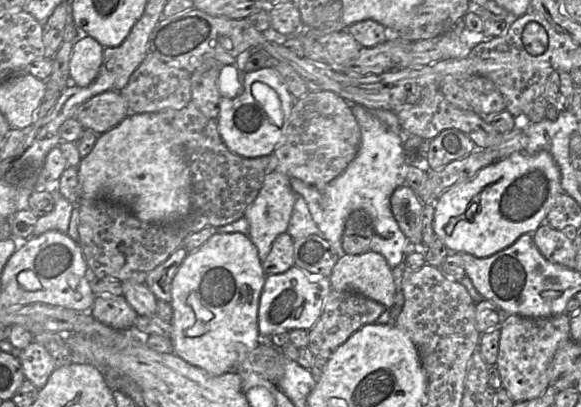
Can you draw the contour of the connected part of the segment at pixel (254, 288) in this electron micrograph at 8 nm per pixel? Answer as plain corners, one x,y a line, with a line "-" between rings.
216,233
198,250
188,253
172,282
173,320
171,342
174,353
213,376
237,371
242,361
261,342
258,310
266,274
257,247
243,233

